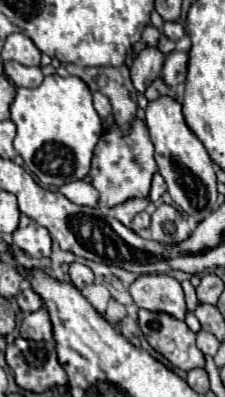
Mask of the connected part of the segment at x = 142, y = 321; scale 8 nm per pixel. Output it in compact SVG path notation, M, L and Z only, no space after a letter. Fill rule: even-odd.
M140 309L138 325L146 335L148 343L172 365L184 371L204 367L204 355L196 347L196 335L188 329L184 321L178 321L166 313L152 313Z

